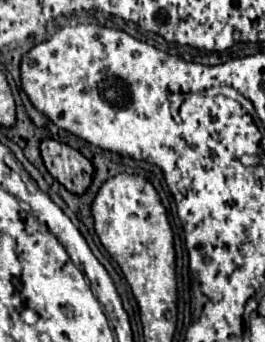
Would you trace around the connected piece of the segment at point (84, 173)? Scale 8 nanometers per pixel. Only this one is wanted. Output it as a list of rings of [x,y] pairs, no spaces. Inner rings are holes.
[[[56,140],[40,144],[46,170],[72,194],[84,194],[94,178],[94,166],[78,150]]]

